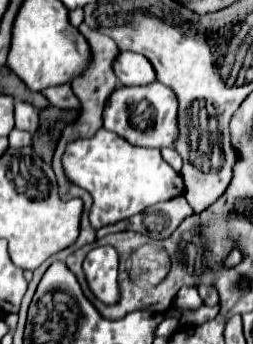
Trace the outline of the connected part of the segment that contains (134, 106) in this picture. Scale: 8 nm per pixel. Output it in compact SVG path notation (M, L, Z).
M158 81L134 87L118 85L104 105L102 121L104 129L118 133L132 145L156 149L172 147L172 141L176 141L176 97L172 97L172 91Z

